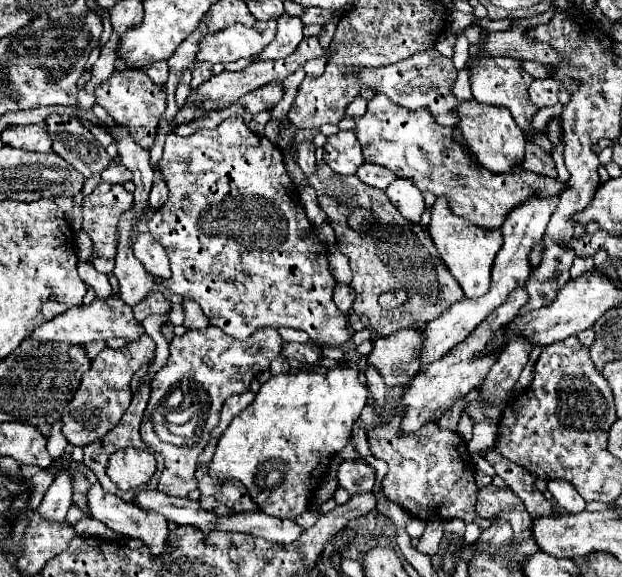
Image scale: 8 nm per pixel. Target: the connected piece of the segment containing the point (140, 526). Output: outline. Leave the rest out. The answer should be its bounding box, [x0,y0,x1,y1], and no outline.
[87,483,169,557]

